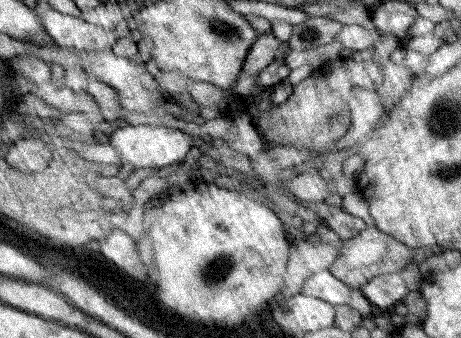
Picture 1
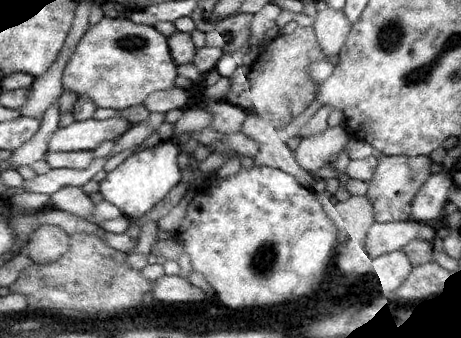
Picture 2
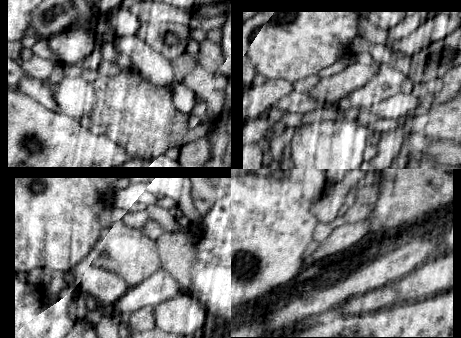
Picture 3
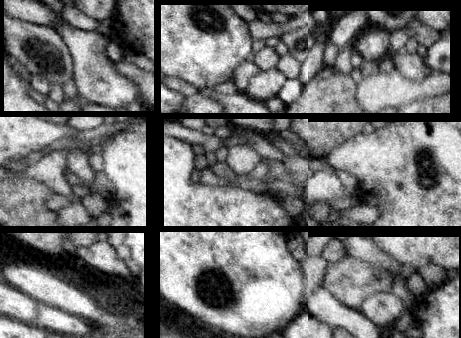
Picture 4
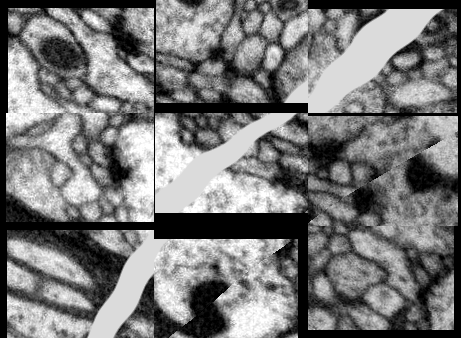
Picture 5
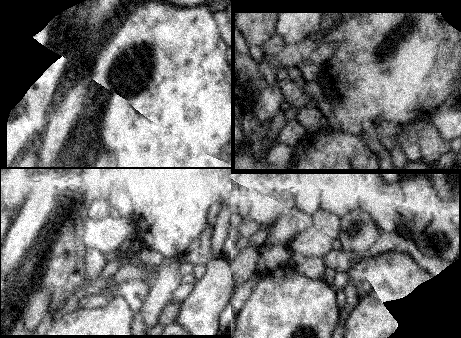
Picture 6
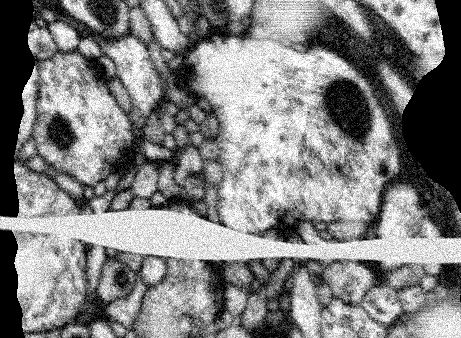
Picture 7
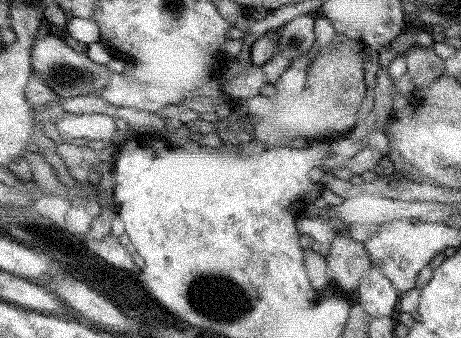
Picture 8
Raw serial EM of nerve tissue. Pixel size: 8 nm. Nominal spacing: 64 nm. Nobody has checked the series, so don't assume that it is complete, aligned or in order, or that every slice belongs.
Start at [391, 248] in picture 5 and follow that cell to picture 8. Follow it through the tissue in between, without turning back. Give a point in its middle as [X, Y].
[402, 250]

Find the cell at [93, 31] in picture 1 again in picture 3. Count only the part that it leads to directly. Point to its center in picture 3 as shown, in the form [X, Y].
[440, 26]

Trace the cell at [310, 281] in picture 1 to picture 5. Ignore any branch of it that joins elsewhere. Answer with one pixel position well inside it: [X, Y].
[372, 325]

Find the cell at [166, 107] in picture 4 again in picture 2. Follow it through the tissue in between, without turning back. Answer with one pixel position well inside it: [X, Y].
[87, 135]

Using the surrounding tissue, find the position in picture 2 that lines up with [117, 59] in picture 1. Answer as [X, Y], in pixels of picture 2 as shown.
[67, 127]

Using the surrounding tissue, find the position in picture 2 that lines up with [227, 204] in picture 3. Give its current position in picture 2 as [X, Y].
[265, 173]

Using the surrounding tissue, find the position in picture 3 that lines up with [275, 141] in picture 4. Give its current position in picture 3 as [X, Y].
[215, 126]

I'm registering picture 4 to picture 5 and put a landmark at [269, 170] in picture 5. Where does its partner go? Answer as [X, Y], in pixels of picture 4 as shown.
[261, 185]

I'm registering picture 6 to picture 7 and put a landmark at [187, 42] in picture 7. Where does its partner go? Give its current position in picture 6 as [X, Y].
[165, 263]

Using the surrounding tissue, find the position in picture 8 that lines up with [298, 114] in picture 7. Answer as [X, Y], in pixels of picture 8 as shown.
[214, 238]

